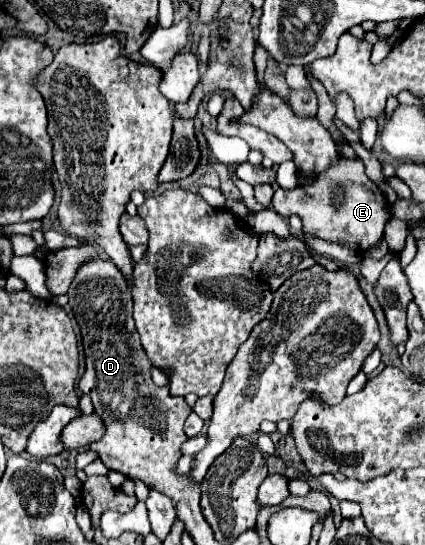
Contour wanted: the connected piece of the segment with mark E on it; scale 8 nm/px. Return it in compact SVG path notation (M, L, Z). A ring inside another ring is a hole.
M337 138L339 164L331 164L331 168L327 168L327 172L323 172L323 176L319 176L319 180L313 184L295 186L293 190L279 188L273 194L271 206L283 218L299 216L305 236L337 242L355 250L357 254L363 254L375 246L377 240L381 240L383 228L387 224L387 200L383 198L381 190L365 176L363 166L357 166L357 160L361 158L343 156L341 142L343 138ZM335 188L343 188L345 192L345 200L341 204L335 200Z

